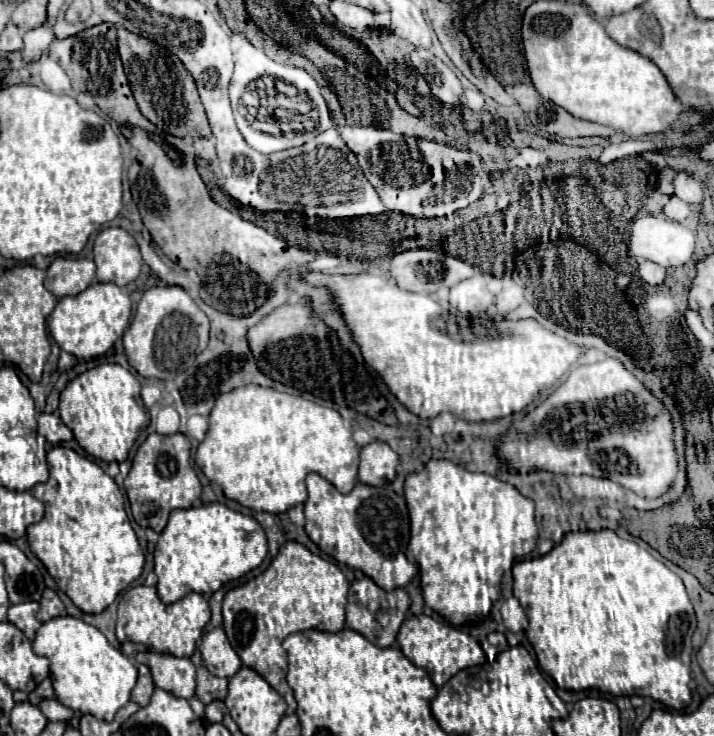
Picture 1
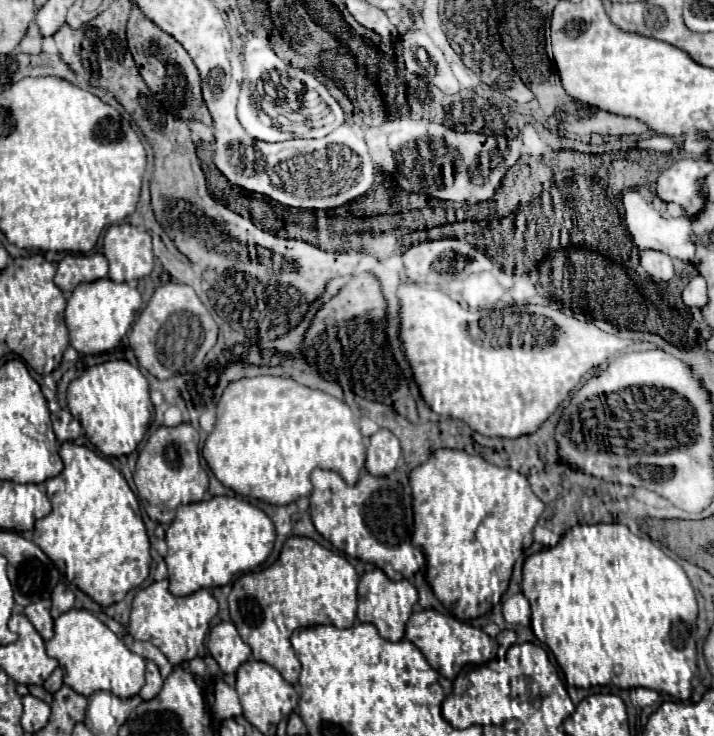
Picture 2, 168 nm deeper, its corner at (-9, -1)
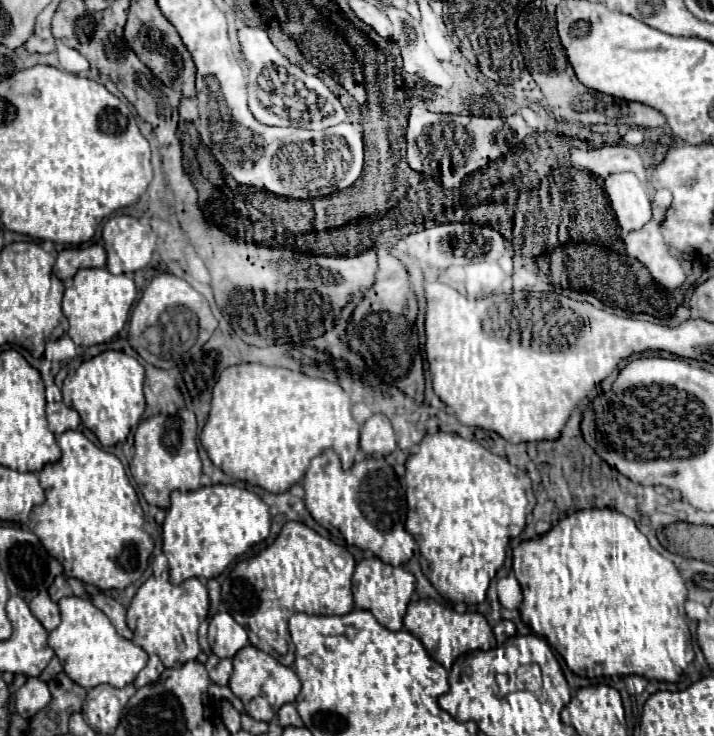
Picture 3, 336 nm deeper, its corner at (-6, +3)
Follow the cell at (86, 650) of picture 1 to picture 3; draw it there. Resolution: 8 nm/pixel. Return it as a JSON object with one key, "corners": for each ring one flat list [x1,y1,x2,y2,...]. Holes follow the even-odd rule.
{"corners":[[67,596,59,600,59,610,61,624,49,632,49,646,55,650,65,674,73,682,83,688,95,688,99,684,123,688,135,680,135,676,147,664,147,652,143,648,119,636,109,618,89,600]]}

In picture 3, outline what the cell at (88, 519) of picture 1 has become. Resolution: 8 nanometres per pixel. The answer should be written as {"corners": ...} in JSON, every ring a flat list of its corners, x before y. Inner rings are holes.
{"corners":[[77,430,63,432,57,438,57,444,63,456,59,462,47,464,39,472,39,482,43,484,47,500,39,508,33,508,28,526,31,532,35,532,35,536,39,536,47,552,51,552,51,556,63,564,67,578,79,578,81,582,93,584,99,590,127,588,145,572,153,552,153,540,143,530,143,510,125,474,125,468,113,454,97,448]]}

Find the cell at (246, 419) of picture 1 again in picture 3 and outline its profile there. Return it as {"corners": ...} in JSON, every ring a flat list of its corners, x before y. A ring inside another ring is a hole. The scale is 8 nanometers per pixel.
{"corners":[[237,364,237,366,231,366,227,370,223,370,223,374,219,376,219,380,215,382,215,388,213,388,213,400,211,400,211,412,209,412,209,418,203,426,203,432,199,436,209,460,219,468,223,470,229,478,233,480,243,480,243,482,249,482,253,486,261,486,263,490,267,492,273,492,273,494,283,494,287,492,293,484,299,484,309,468,309,462,319,456,319,452,325,452,325,450,333,450,339,458,341,458,341,464,343,468,351,468,351,464,355,462,355,456,359,452,359,424,353,420,351,416,351,400,349,400,349,394,343,392,343,388,339,384,333,384,333,382,327,382,327,380,319,380,319,378,309,378,301,372,293,372,293,370,285,370,285,368,273,368,273,366,263,366,263,364]]}

